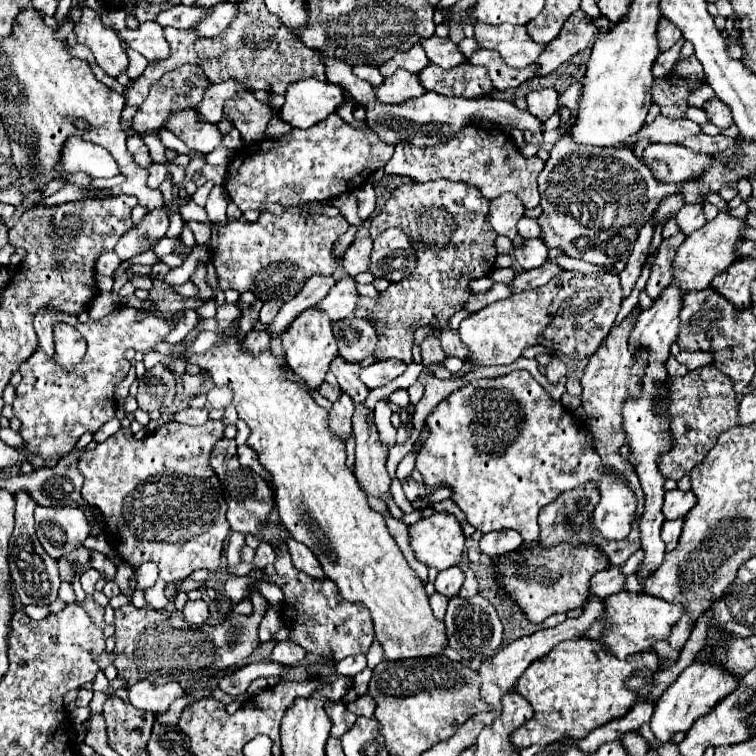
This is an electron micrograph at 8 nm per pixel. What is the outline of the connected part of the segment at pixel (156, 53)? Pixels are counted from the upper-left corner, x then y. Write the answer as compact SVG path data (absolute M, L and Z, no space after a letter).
M147 21L147 23L139 25L139 29L135 29L135 31L125 29L119 33L119 39L127 41L129 47L139 51L149 63L167 59L171 55L171 47L165 41L163 27L155 21Z

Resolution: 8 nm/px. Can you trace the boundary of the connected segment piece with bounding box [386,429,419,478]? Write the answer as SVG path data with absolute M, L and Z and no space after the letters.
M415 429L414 431L412 431L409 439L407 439L405 443L402 444L396 443L389 450L389 454L387 456L387 461L386 461L386 468L391 478L395 477L398 464L400 463L401 459L403 459L403 457L409 451L412 450L413 444L417 440L418 436L419 436L419 431Z

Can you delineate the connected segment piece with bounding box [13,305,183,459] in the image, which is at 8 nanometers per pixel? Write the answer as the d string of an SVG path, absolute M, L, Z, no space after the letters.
M121 305L121 307L113 309L107 317L103 317L99 321L77 323L75 329L87 341L87 353L85 353L83 361L75 369L65 371L65 369L61 369L61 367L57 367L53 363L53 325L55 323L73 325L73 317L67 317L63 313L51 313L51 309L41 309L35 315L35 331L37 331L37 337L39 337L39 347L37 347L35 355L31 355L19 367L19 373L23 375L23 381L17 385L17 391L15 391L17 397L15 397L15 403L13 403L15 417L21 421L21 431L19 433L21 433L23 441L25 441L25 449L31 455L39 455L43 459L51 459L55 455L67 455L77 445L77 441L81 439L83 433L87 433L87 431L95 433L103 423L113 419L115 417L113 389L115 389L117 383L121 383L125 379L125 375L129 371L127 359L123 359L125 351L127 349L135 349L135 351L141 351L141 353L155 351L155 347L165 341L167 333L173 331L181 319L183 319L183 311L177 311L177 313L173 313L171 319L165 319L159 313L155 315L151 311L141 311L141 309L135 309L135 307Z

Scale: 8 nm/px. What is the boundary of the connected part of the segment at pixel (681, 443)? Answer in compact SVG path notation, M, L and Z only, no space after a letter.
M707 365L689 371L685 377L673 377L665 381L667 395L657 401L655 413L669 419L669 431L673 435L673 447L659 455L659 471L665 479L679 481L697 463L701 463L709 449L717 443L717 437L739 423L739 403L735 399L733 383L723 377L719 369Z

